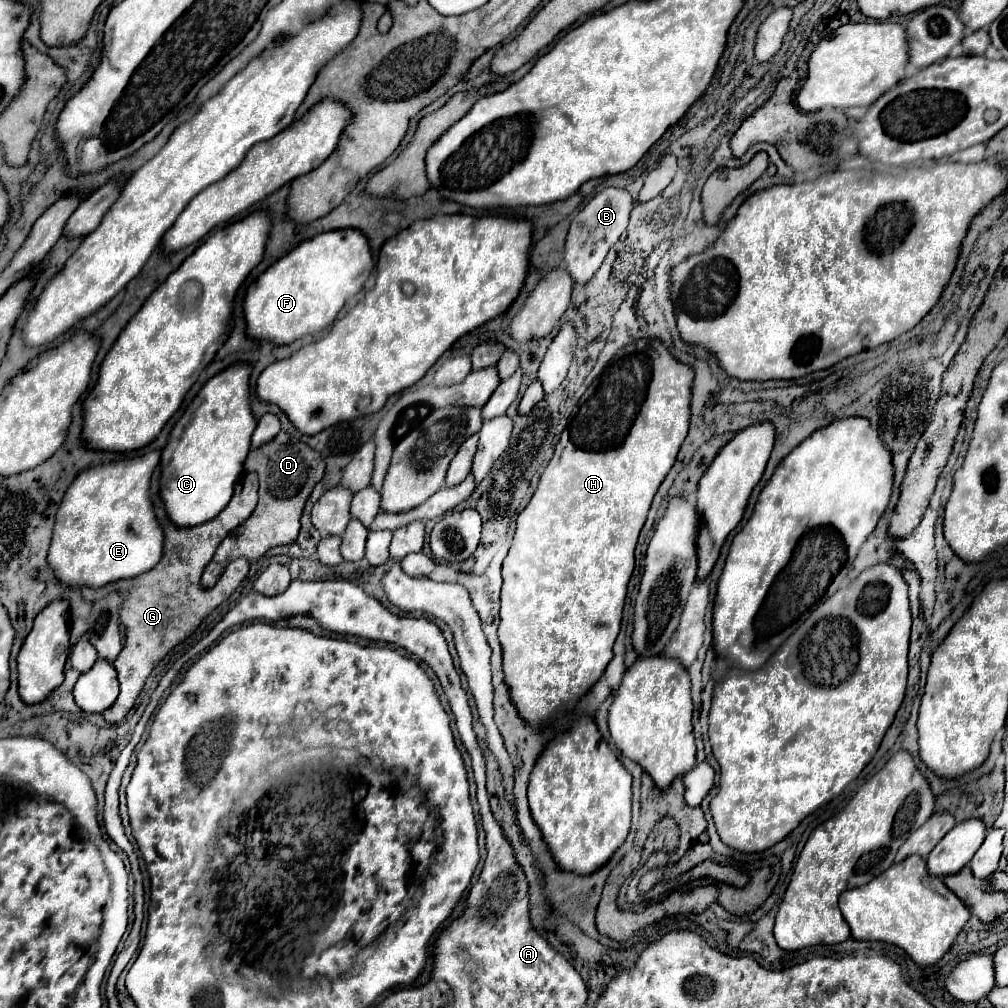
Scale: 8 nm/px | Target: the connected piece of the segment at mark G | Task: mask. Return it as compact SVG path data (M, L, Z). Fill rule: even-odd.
M245 472L235 484L235 494L227 504L227 508L219 516L215 516L215 520L191 528L175 526L173 522L169 522L167 512L163 512L163 516L159 518L163 530L167 532L163 560L155 568L151 568L151 572L143 572L143 576L117 582L115 584L117 588L111 588L111 590L127 592L127 598L121 606L121 624L125 626L125 648L121 650L119 658L113 662L119 674L121 694L115 700L115 704L103 712L107 724L119 722L133 708L139 692L145 686L147 676L157 666L157 662L163 660L177 644L187 640L201 624L203 616L195 608L195 598L203 592L199 588L203 568L213 558L221 540L231 530L235 530L243 520L247 520L247 516L251 516L251 512L257 506L257 490L259 490L257 474Z

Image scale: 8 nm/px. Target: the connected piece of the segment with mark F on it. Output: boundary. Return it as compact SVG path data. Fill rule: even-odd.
M343 228L321 232L271 264L271 268L249 286L243 304L247 334L259 340L269 338L271 342L299 340L305 334L317 334L335 320L347 298L363 288L371 272L375 272L375 262L369 238L361 230Z

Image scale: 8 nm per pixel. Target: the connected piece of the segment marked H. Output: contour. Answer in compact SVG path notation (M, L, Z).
M639 338L635 342L625 344L619 354L607 364L607 368L601 372L601 376L595 378L595 382L587 388L587 392L577 402L571 420L567 428L561 434L561 440L557 442L555 454L545 468L545 472L539 478L539 486L527 504L527 508L517 518L517 530L513 544L509 548L509 554L503 562L503 590L501 590L501 624L499 624L499 640L503 646L503 670L507 686L511 688L511 694L515 696L515 704L519 704L519 712L527 716L527 720L539 720L547 722L551 716L555 716L559 710L571 710L577 700L601 678L605 672L613 652L613 642L619 634L621 626L621 610L627 596L627 584L635 568L635 544L637 536L645 524L651 500L675 464L677 452L687 436L689 420L691 420L691 386L693 386L693 368L679 362L669 354L665 344L657 338Z

